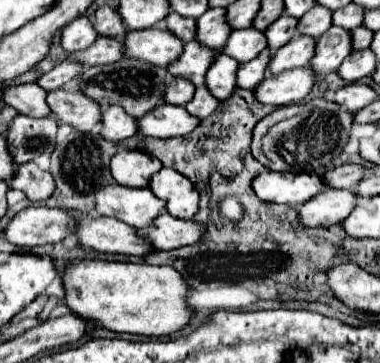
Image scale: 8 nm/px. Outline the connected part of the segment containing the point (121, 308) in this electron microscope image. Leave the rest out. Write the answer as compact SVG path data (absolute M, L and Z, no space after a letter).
M71 260L63 268L61 280L65 290L63 302L71 314L113 332L165 336L181 330L191 320L191 310L185 302L189 286L171 266Z

